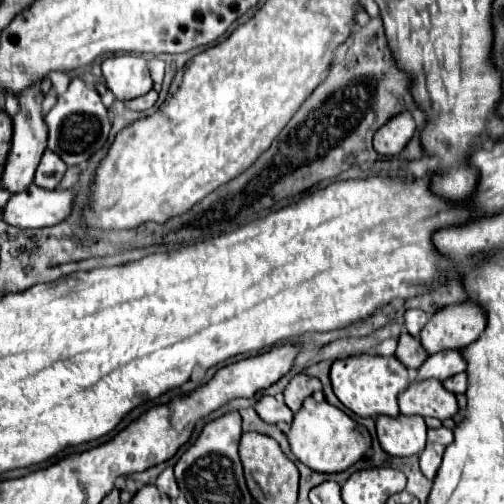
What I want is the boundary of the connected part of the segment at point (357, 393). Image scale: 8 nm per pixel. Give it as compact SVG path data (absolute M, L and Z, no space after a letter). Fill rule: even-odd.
M355 355L331 365L331 383L337 399L351 409L359 417L373 417L373 415L399 415L397 395L409 385L411 377L407 367L397 357L383 357L383 355Z

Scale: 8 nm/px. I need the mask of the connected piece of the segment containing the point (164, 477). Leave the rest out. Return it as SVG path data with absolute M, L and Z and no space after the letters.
M167 467L167 469L157 477L155 485L157 485L157 489L159 489L161 493L169 495L171 499L175 499L175 497L177 497L177 483L175 483L173 469L171 469L171 467Z

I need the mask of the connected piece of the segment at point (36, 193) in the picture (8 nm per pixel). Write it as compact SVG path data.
M31 185L27 191L11 195L3 207L3 221L19 229L51 227L71 213L71 203L71 191L47 191Z

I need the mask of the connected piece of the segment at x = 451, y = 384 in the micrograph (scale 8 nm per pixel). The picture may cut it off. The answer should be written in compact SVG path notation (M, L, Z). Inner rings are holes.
M467 373L453 375L453 377L445 379L443 385L445 385L445 389L449 389L451 393L465 393L465 391L467 391Z

